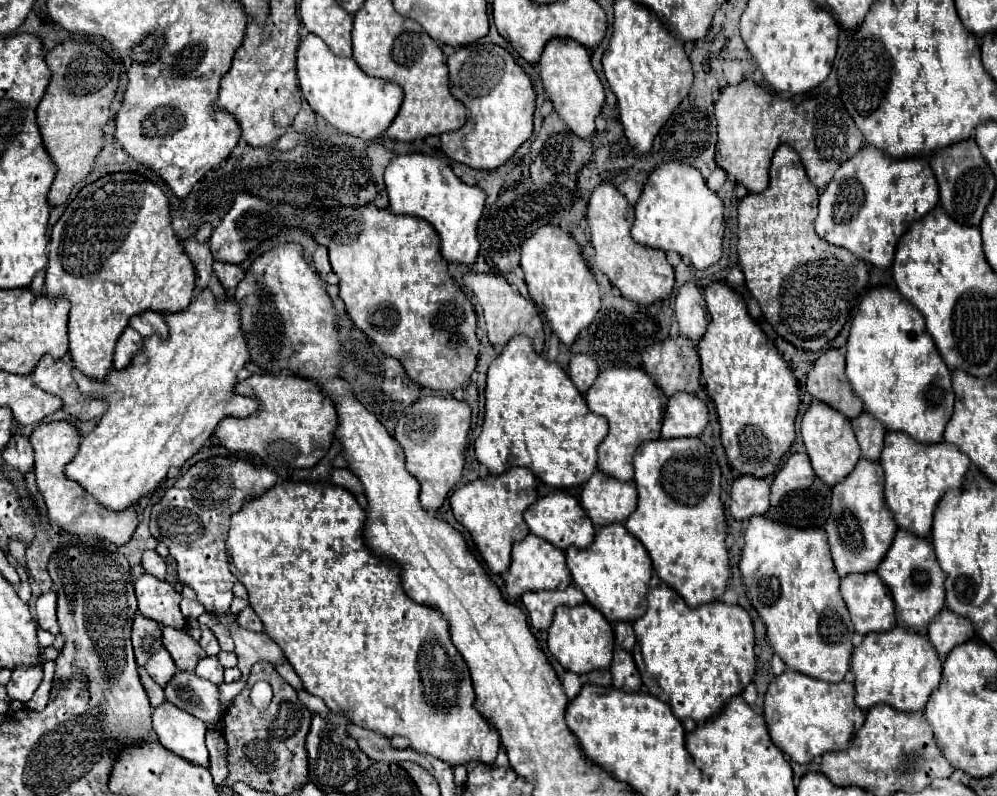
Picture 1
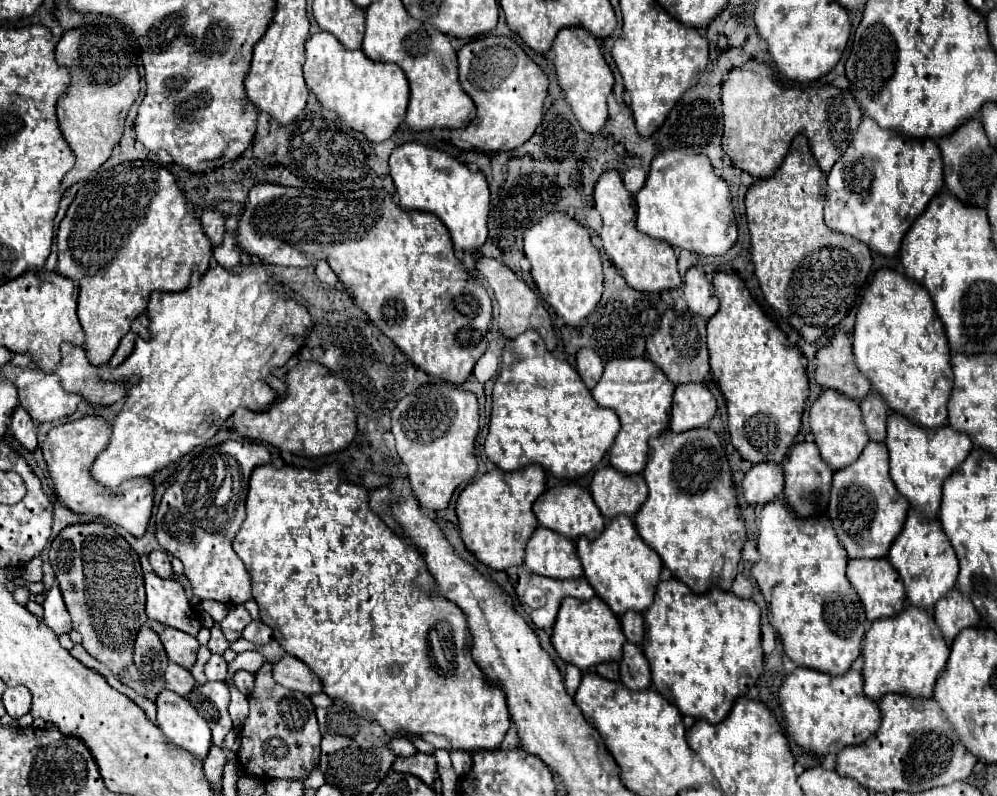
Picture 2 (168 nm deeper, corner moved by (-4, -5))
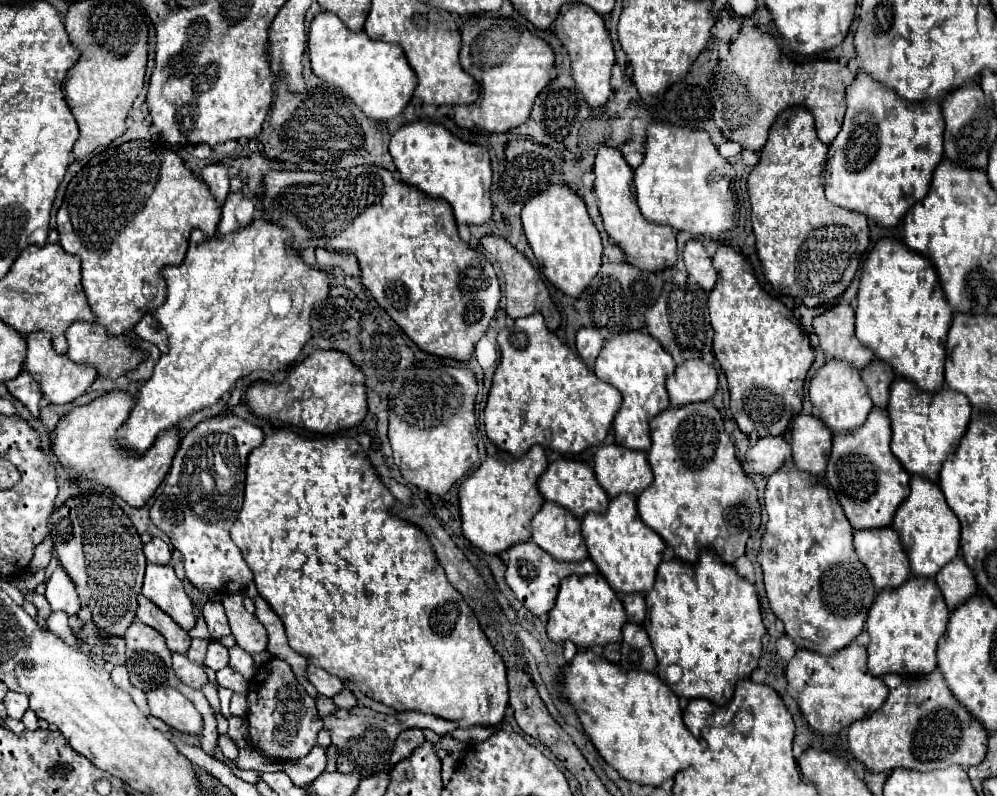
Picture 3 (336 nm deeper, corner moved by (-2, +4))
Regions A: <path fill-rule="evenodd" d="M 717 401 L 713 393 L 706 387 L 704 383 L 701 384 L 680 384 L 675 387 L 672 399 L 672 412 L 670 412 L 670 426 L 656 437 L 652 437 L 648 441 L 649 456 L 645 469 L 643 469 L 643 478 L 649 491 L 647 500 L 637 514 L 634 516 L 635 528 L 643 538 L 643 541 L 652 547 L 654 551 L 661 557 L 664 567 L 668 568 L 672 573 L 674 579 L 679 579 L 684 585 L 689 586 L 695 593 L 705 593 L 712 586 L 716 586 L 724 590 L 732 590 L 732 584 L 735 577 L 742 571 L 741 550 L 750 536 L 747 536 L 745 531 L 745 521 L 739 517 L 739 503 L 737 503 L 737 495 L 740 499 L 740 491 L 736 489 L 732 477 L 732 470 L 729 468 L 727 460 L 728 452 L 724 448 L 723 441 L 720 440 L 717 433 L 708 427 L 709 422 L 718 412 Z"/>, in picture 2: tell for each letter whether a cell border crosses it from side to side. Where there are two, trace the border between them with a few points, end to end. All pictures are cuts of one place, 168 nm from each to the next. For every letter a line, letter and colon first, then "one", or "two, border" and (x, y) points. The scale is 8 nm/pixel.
A: two, border (707, 426), (689, 428), (680, 432), (674, 432), (669, 427)

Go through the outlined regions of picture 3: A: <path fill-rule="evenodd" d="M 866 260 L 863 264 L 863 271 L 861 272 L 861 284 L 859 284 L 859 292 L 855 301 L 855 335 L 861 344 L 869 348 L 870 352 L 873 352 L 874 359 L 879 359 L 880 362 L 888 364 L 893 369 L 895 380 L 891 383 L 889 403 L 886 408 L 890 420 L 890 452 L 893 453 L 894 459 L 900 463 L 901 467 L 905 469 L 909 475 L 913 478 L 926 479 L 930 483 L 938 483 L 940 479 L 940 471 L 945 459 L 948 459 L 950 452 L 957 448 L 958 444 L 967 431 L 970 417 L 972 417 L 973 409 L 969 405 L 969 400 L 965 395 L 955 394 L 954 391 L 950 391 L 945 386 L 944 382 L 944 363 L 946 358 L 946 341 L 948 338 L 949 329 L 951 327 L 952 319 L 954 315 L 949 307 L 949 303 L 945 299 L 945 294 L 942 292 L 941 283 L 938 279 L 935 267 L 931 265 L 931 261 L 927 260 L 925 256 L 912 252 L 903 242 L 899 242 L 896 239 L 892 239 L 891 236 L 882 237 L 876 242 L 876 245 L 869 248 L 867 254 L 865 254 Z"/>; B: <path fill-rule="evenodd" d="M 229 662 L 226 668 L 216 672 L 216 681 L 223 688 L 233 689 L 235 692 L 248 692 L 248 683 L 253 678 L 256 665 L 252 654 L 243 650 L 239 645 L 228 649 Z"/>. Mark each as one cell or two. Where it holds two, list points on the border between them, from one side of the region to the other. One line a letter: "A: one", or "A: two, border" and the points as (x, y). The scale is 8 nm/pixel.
A: two, border (896, 377), (899, 376), (906, 379), (920, 391), (937, 392), (945, 386)
B: two, border (228, 664), (238, 673), (248, 682)

